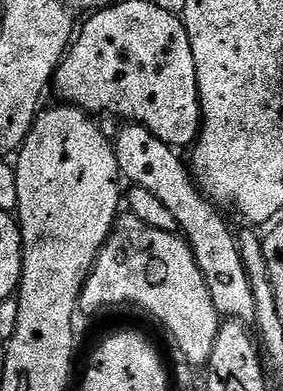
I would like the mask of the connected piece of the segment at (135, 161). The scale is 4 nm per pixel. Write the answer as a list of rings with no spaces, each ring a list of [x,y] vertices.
[[[126,123],[118,131],[115,147],[121,176],[126,181],[129,179],[130,185],[155,194],[155,198],[171,210],[171,218],[175,218],[180,235],[193,247],[218,312],[234,320],[252,322],[255,318],[255,298],[251,298],[251,282],[243,266],[237,236],[221,217],[222,209],[201,191],[190,165],[186,161],[184,164],[174,149],[155,138],[155,134],[148,132],[141,124]]]

